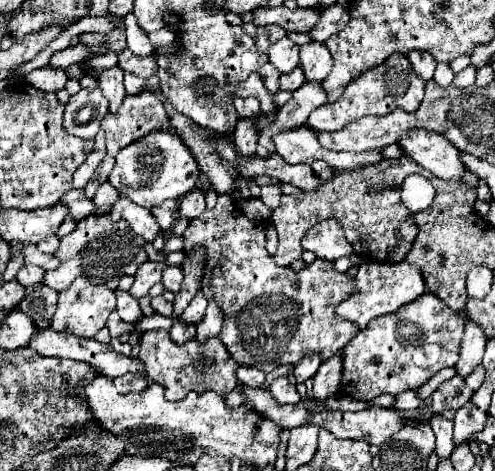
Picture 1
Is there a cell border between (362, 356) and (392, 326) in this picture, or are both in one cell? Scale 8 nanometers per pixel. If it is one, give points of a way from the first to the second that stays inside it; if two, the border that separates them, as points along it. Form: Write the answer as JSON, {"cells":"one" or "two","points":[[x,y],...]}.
{"cells":"one","points":[[372,336]]}

